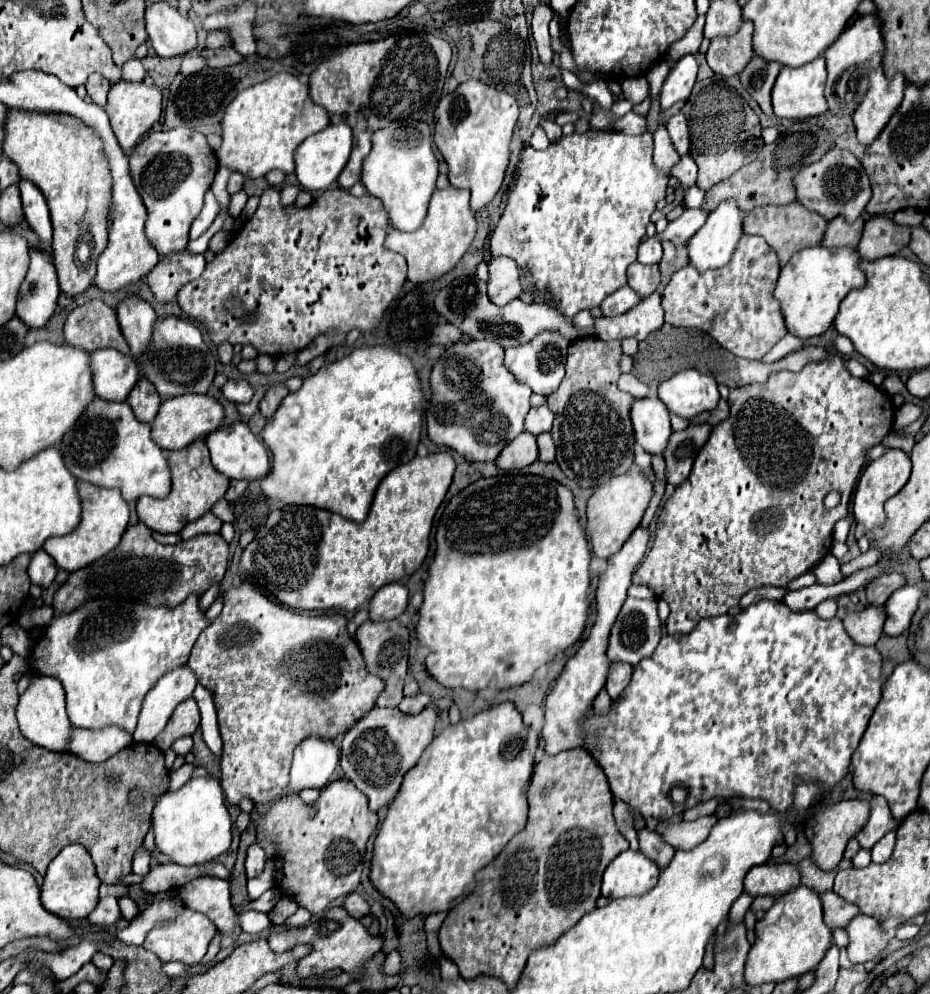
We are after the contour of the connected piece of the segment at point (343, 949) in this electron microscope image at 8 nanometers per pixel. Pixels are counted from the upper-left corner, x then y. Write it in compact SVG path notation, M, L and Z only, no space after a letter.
M328 908L322 916L312 920L310 924L302 928L292 928L292 930L280 930L280 932L270 932L268 944L272 948L282 948L290 950L296 944L312 944L312 954L302 958L298 962L296 972L300 976L312 976L312 974L324 974L328 970L344 970L350 976L358 976L364 972L364 964L370 962L370 958L382 948L382 938L370 936L370 932L364 928L364 924L356 918L352 918L344 908Z

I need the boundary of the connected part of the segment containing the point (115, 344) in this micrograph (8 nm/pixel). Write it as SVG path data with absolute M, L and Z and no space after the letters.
M90 300L68 314L64 324L64 340L66 344L84 350L116 348L122 354L130 352L120 332L116 312L102 300Z

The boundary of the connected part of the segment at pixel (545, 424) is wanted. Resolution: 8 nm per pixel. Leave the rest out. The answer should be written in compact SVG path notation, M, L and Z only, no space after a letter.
M538 406L538 408L532 408L526 416L526 432L538 436L542 432L550 432L552 428L552 420L554 420L554 414L550 412L548 406Z

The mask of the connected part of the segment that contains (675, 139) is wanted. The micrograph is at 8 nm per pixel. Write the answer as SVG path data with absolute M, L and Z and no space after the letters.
M684 114L672 116L672 118L666 122L666 128L668 128L670 140L672 140L676 152L678 152L680 156L686 156L686 154L688 154L688 148L690 148L690 136L688 136L688 122L686 122Z

